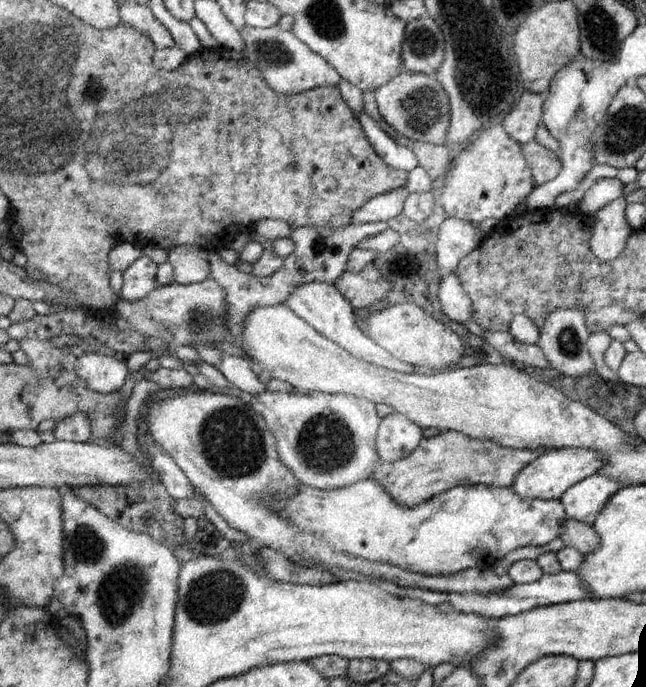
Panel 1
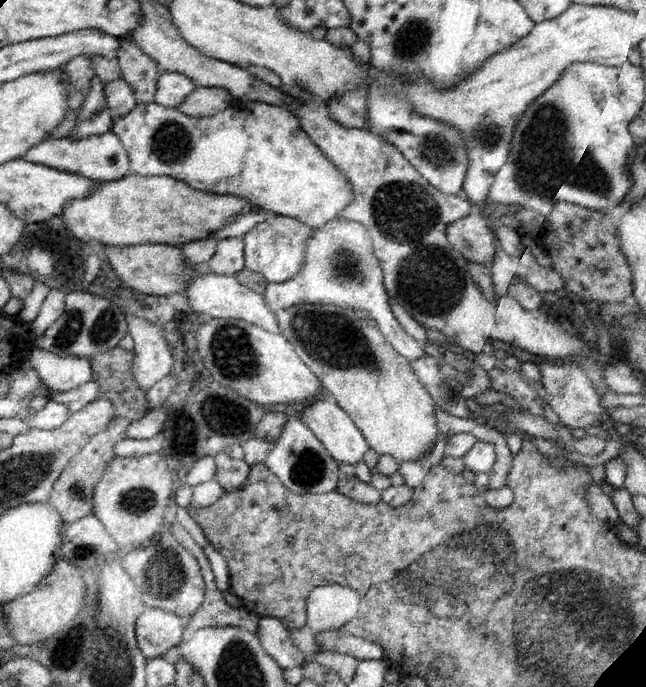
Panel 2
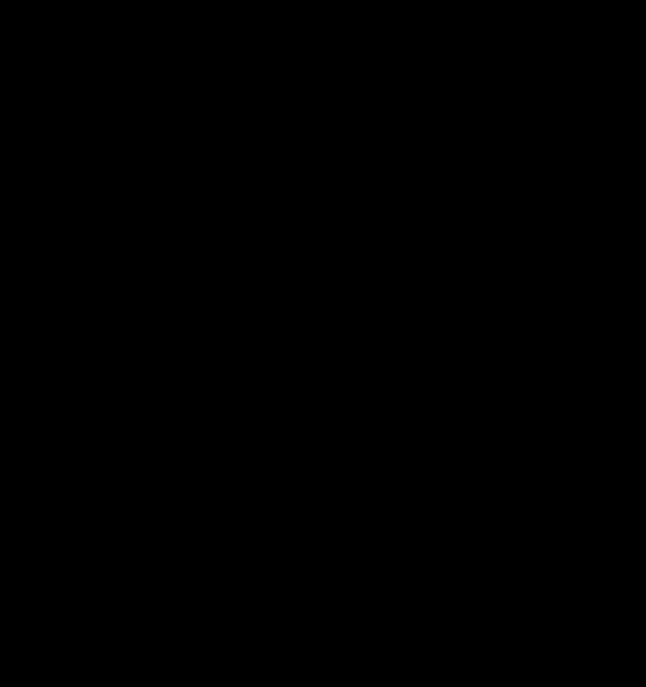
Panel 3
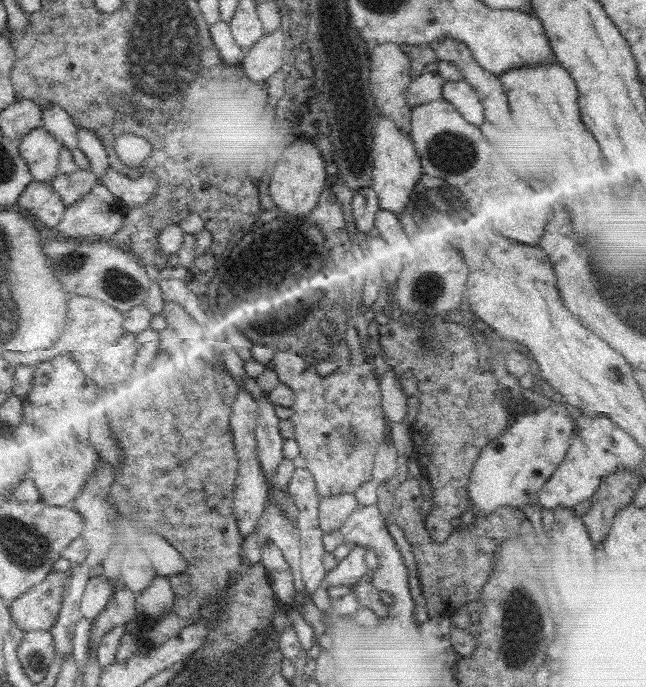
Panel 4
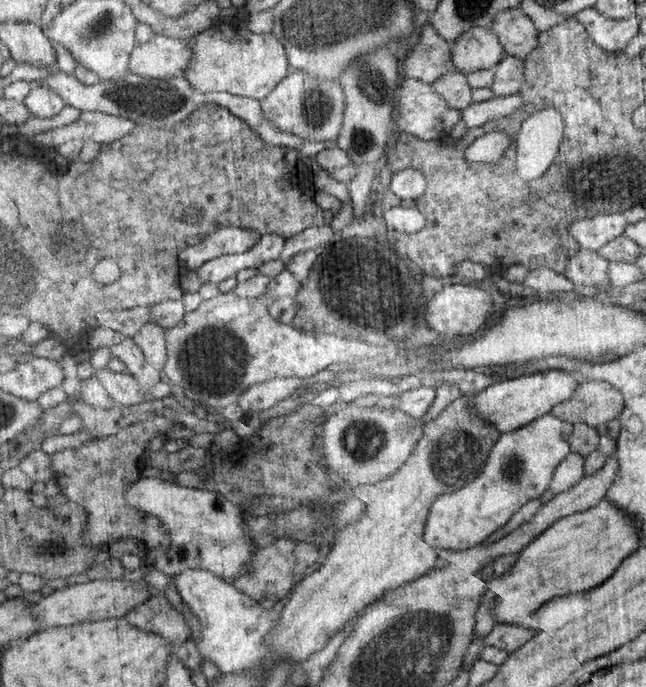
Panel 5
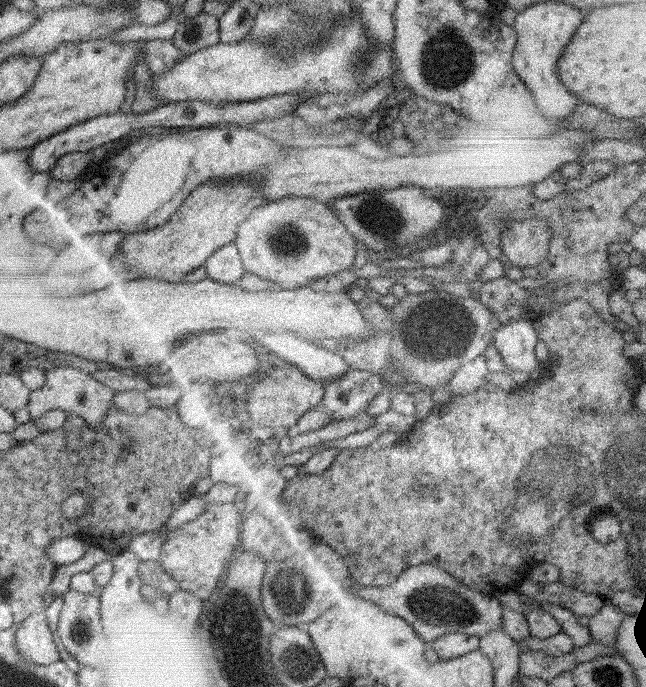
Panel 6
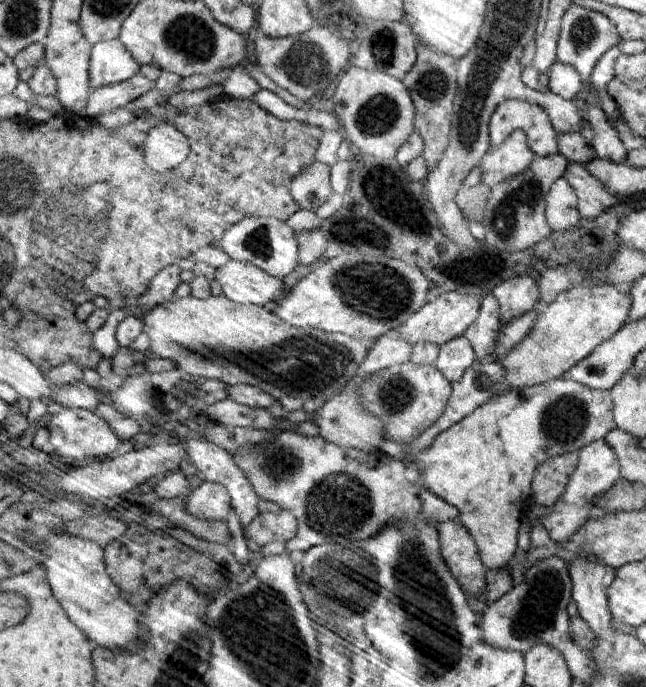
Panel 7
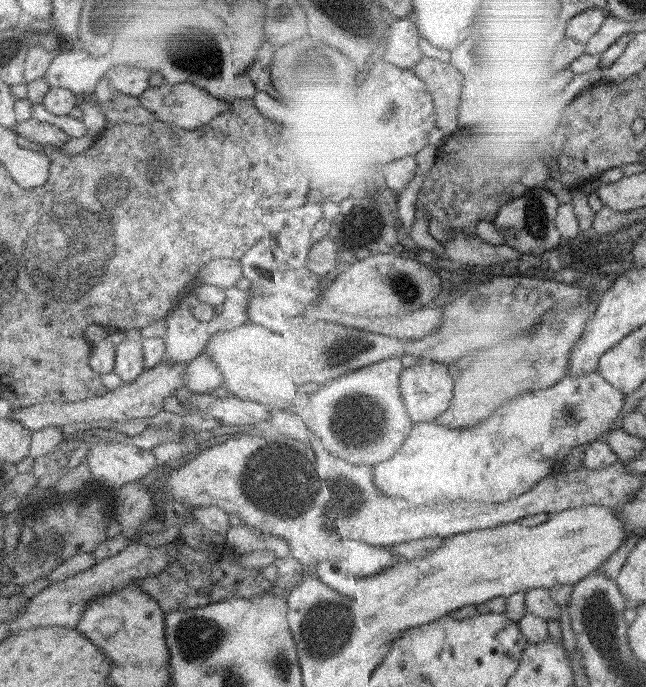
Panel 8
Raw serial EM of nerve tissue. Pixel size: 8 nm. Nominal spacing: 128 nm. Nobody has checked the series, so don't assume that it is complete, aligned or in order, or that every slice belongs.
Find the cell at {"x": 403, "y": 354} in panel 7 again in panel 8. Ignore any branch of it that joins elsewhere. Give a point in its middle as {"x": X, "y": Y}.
{"x": 363, "y": 417}

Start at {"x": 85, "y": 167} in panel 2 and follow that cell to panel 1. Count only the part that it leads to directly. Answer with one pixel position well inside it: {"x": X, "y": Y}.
{"x": 582, "y": 502}

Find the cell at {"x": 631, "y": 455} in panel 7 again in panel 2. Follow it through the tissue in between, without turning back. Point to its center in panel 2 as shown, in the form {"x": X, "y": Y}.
{"x": 142, "y": 71}

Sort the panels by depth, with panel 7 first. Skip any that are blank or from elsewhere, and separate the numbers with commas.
7, 2, 8, 1, 6, 5, 4

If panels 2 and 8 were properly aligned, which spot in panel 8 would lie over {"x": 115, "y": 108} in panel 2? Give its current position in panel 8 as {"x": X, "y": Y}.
{"x": 632, "y": 404}

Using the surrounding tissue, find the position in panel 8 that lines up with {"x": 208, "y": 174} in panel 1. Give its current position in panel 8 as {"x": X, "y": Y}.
{"x": 151, "y": 246}

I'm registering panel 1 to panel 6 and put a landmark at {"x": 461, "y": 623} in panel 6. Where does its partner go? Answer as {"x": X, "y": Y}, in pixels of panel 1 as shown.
{"x": 257, "y": 34}

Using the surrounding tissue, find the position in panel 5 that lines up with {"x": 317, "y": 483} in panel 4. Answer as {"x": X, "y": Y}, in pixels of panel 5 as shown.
{"x": 173, "y": 324}

